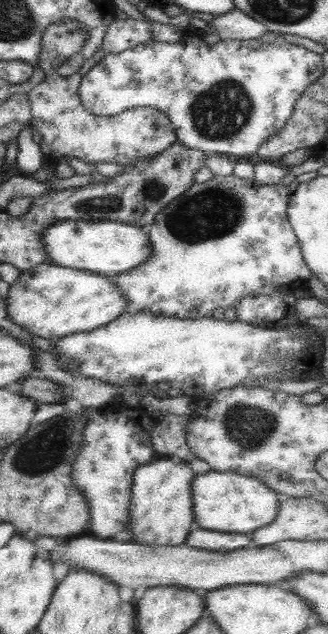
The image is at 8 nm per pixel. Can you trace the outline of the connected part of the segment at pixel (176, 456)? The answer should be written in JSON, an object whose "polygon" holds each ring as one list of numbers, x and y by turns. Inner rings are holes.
{"polygon":[[164,416,154,420,154,428,150,434,150,444,156,452,156,458,170,458,172,462,192,464,196,456,190,452,186,444,190,416]]}

